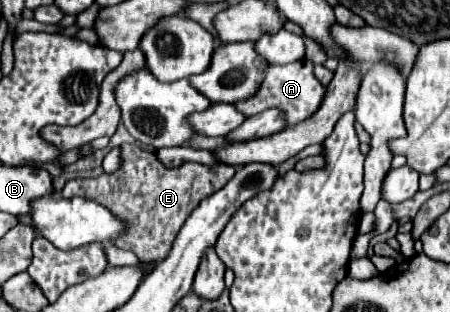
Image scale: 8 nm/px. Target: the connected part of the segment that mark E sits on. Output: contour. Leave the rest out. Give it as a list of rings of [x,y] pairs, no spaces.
[[[123,143],[121,165],[117,171],[89,179],[71,179],[63,187],[63,197],[79,195],[105,205],[107,209],[117,213],[117,217],[129,221],[129,233],[125,233],[121,241],[113,241],[113,245],[133,251],[143,263],[163,261],[169,255],[179,229],[197,209],[197,205],[221,187],[225,187],[233,175],[233,165],[207,167],[201,163],[187,161],[179,167],[165,167],[157,159],[155,151],[145,151],[137,145]]]

